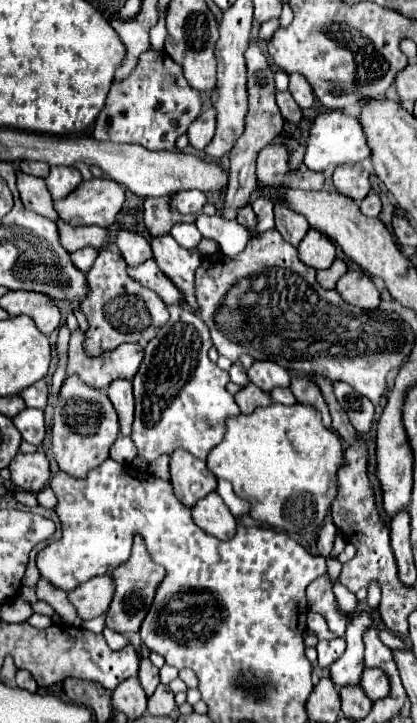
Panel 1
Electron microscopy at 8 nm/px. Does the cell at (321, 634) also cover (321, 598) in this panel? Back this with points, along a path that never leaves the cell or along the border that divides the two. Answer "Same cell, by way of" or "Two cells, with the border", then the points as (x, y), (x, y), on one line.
Two cells, with the border (309, 611), (323, 615), (328, 626), (332, 629), (332, 632), (337, 634), (337, 637)

